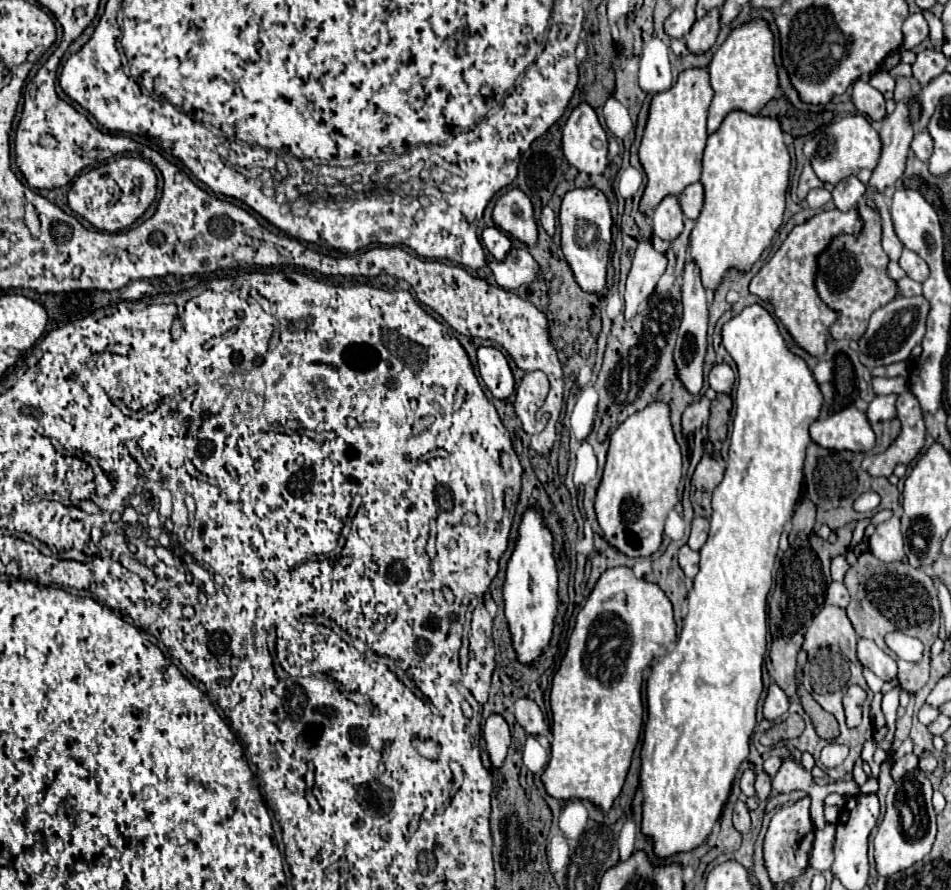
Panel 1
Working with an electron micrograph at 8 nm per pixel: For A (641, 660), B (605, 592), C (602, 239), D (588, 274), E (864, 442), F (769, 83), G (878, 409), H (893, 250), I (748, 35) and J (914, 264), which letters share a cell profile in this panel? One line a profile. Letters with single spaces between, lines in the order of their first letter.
A B
C D
E
F I
G
H
J

